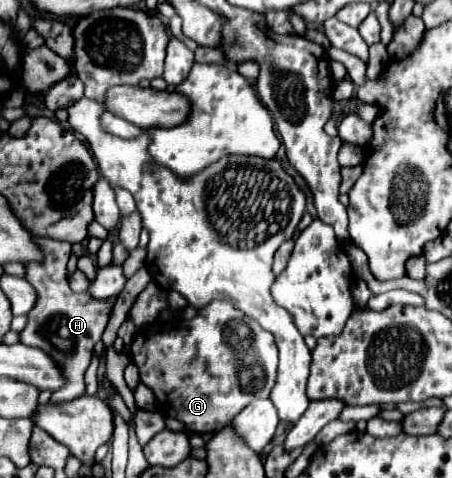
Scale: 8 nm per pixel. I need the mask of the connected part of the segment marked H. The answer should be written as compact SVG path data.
M34 239L38 247L44 253L44 259L40 263L26 263L26 281L36 289L38 301L36 307L28 313L28 325L20 333L20 339L24 345L38 345L44 349L64 371L68 383L54 391L52 403L60 401L72 401L80 395L84 395L84 371L90 365L92 349L102 339L102 333L108 325L110 311L116 303L116 297L110 297L106 301L92 299L88 293L74 293L66 279L66 263L72 253L72 245L68 241L56 241L56 239Z

